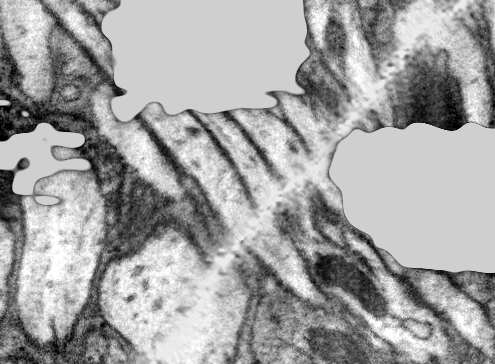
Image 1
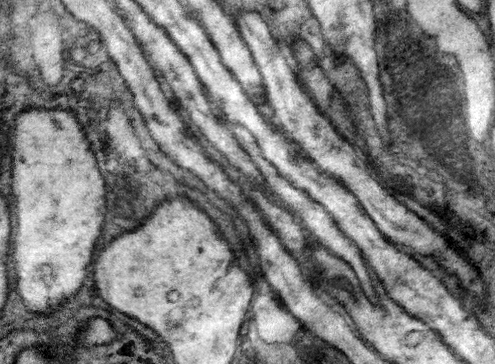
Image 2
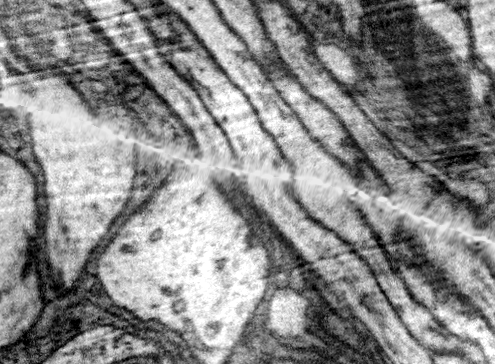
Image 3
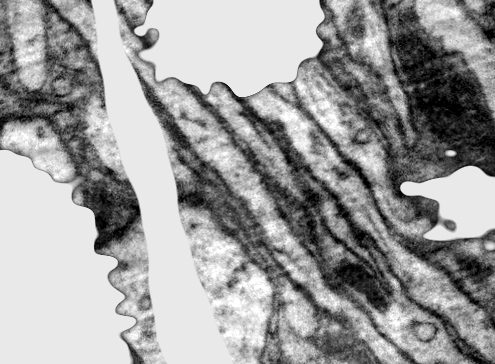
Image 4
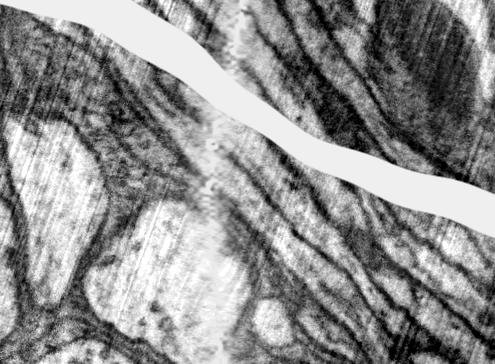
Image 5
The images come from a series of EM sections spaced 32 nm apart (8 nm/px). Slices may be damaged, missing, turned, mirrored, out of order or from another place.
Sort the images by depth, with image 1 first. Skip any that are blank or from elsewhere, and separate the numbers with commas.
1, 4, 2, 5, 3

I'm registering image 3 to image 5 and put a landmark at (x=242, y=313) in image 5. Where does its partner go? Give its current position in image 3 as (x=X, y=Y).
(x=257, y=309)

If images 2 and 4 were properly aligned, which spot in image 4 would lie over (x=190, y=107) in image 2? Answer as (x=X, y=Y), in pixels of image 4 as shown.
(x=219, y=103)

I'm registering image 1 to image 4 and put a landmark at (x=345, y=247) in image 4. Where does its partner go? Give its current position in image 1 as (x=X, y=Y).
(x=337, y=248)

